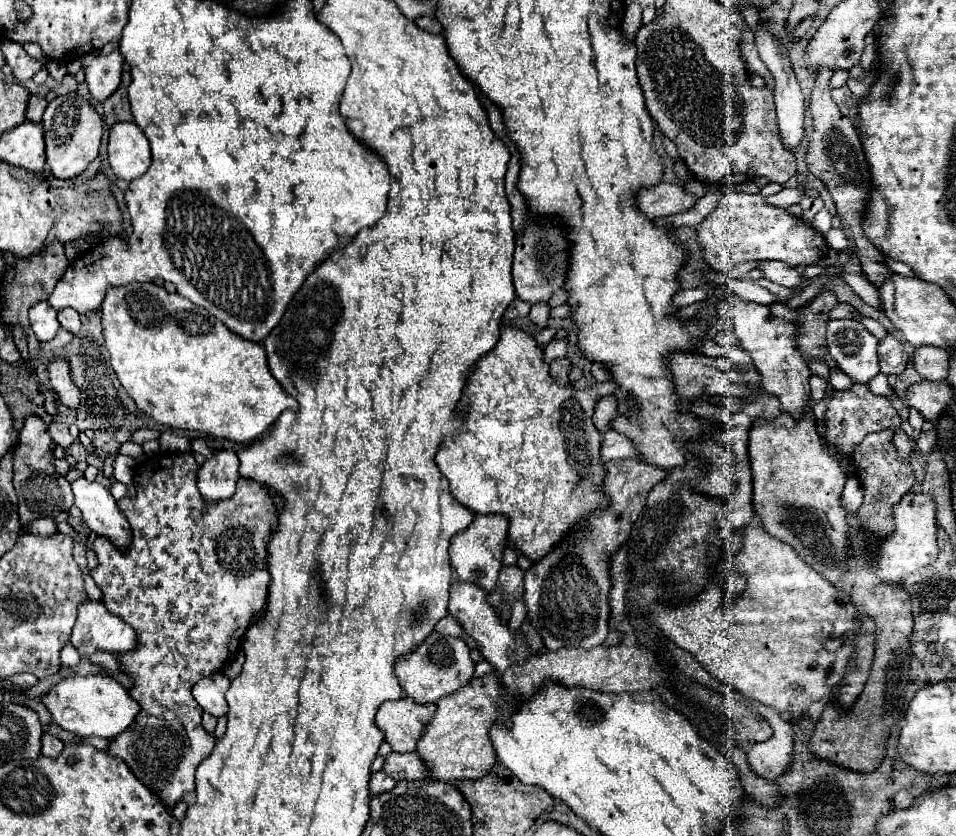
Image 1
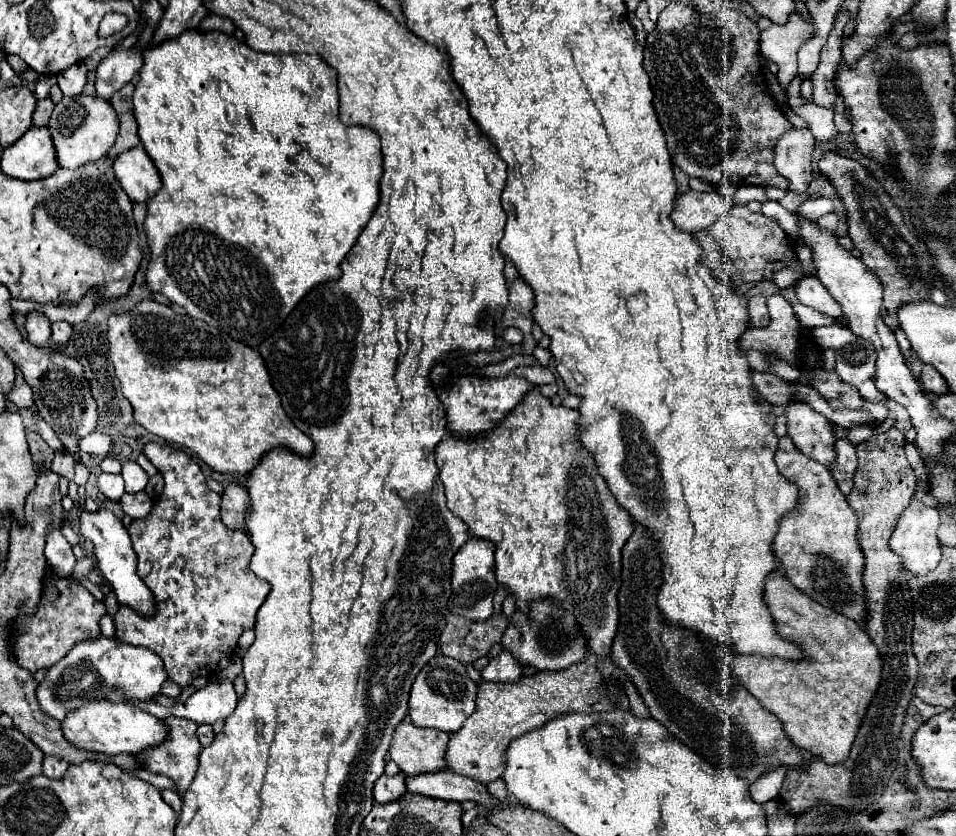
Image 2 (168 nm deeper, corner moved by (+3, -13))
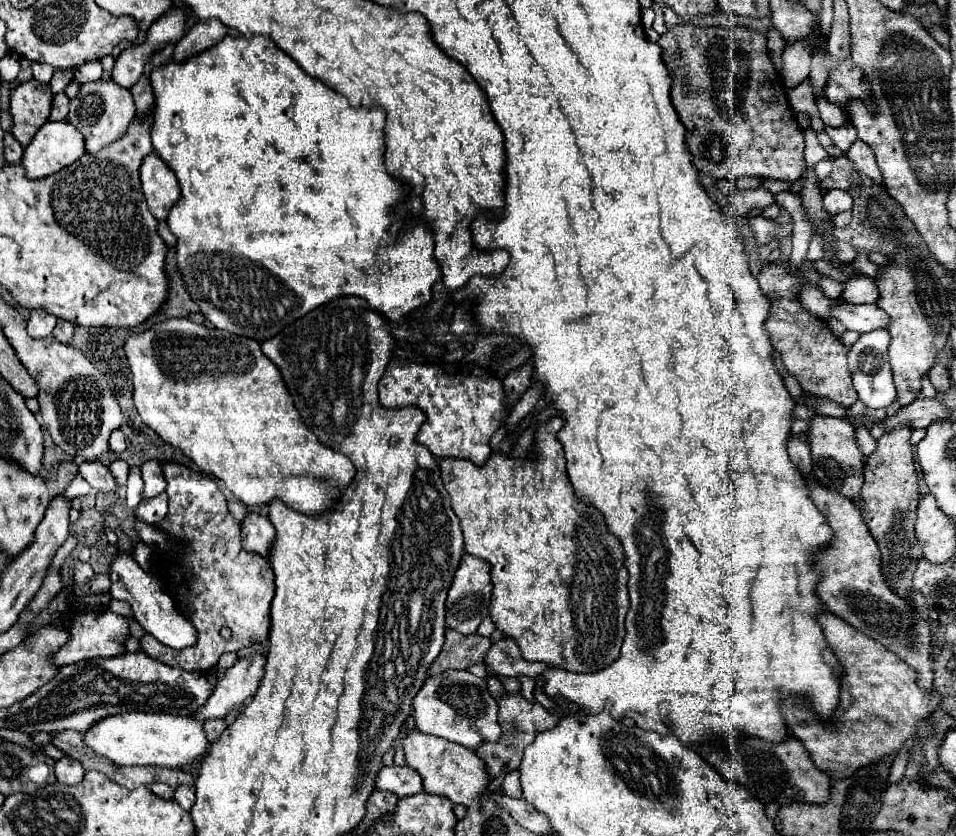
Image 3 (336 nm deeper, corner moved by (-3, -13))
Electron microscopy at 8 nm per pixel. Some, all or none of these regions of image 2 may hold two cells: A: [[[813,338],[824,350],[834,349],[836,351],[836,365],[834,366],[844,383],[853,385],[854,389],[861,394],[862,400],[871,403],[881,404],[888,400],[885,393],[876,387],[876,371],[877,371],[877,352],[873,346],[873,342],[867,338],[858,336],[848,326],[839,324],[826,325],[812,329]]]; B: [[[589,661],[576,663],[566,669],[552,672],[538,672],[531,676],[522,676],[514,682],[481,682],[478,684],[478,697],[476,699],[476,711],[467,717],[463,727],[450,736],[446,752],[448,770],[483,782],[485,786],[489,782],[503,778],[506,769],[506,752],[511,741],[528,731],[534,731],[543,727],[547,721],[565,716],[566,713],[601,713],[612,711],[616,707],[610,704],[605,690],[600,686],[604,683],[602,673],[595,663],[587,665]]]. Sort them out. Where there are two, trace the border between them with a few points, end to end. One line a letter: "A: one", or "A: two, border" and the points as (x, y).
A: one
B: one

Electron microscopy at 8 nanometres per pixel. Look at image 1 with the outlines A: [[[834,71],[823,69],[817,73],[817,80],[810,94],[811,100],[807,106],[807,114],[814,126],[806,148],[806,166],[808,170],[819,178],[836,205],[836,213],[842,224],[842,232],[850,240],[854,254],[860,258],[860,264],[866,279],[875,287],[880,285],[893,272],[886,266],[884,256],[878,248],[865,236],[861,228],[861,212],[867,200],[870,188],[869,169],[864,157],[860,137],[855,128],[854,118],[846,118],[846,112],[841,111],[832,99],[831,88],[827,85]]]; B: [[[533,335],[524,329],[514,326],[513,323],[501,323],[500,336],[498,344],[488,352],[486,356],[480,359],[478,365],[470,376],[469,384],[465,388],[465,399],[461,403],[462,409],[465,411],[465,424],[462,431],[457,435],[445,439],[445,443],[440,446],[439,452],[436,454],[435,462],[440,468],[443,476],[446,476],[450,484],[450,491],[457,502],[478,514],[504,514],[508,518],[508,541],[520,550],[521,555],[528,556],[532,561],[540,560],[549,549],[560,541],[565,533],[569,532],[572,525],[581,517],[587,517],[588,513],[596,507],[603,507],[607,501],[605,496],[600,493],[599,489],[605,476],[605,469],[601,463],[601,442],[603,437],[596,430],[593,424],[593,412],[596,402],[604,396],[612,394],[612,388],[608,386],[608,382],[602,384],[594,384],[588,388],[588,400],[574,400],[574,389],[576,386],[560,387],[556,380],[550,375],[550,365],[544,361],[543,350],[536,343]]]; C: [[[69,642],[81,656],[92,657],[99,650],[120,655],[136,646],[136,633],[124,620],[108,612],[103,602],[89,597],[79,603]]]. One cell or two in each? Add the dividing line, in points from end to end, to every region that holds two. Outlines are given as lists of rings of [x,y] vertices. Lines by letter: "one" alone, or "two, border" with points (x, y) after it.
A: one
B: one
C: one

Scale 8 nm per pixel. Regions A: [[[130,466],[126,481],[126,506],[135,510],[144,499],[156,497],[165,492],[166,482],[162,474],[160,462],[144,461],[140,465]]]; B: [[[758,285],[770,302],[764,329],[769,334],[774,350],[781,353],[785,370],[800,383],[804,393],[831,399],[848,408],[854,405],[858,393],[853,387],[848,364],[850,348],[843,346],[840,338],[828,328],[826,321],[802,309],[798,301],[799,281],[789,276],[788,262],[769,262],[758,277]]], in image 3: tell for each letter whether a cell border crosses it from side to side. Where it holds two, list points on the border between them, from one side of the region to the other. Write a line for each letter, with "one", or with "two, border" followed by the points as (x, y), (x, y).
A: two, border (141, 469), (143, 484), (143, 499)
B: one

